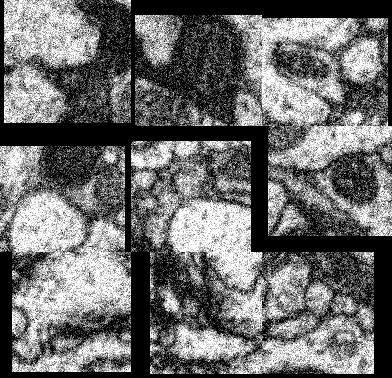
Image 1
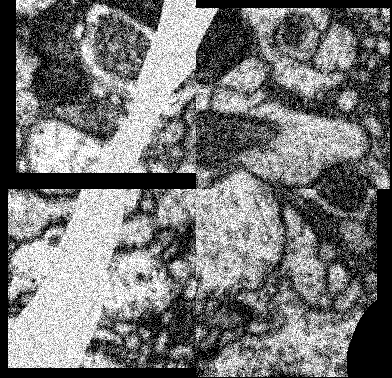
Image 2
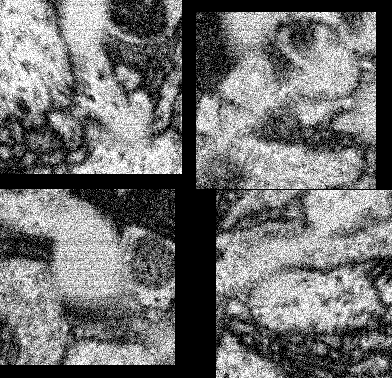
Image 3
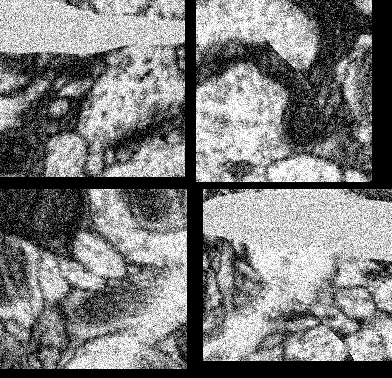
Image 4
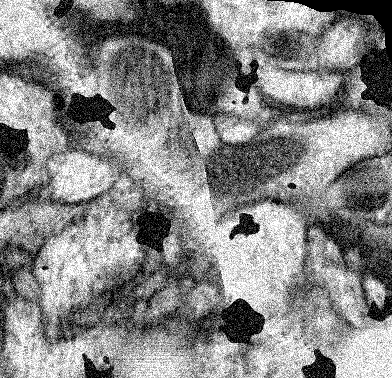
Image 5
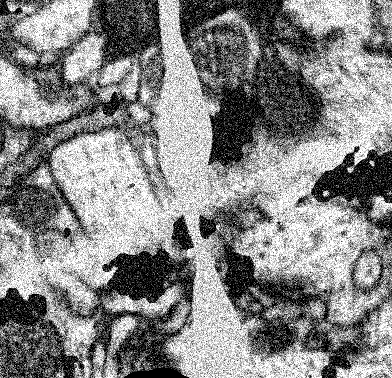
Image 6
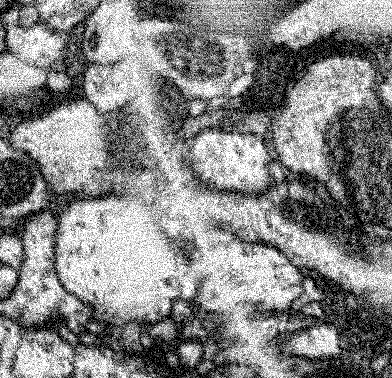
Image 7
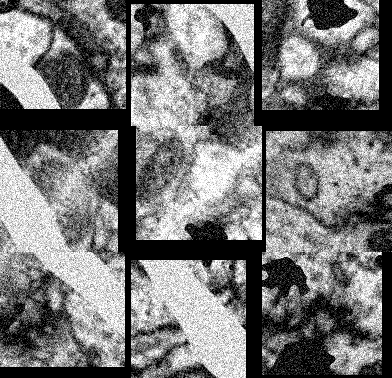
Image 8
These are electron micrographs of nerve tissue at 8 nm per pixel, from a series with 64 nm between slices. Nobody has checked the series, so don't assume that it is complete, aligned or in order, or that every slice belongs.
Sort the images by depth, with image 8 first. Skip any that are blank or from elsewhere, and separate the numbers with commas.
8, 6, 1, 4, 5, 2, 3, 7

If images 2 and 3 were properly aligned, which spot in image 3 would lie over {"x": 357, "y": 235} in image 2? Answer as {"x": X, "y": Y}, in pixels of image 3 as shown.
{"x": 156, "y": 61}

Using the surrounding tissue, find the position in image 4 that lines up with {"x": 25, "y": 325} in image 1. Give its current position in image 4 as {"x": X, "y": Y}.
{"x": 89, "y": 147}

